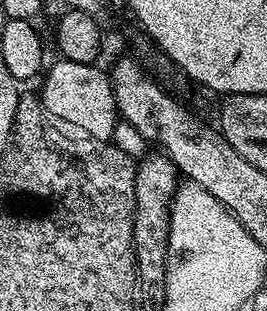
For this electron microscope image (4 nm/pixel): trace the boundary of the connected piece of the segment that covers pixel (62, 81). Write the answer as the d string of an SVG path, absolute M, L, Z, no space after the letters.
M57 59L52 65L53 62L48 66L44 74L45 82L39 90L44 112L50 118L58 117L59 120L82 129L87 136L94 137L97 141L107 140L112 135L113 128L119 124L115 95L108 72L104 68L97 69L96 64L71 63L64 59Z

